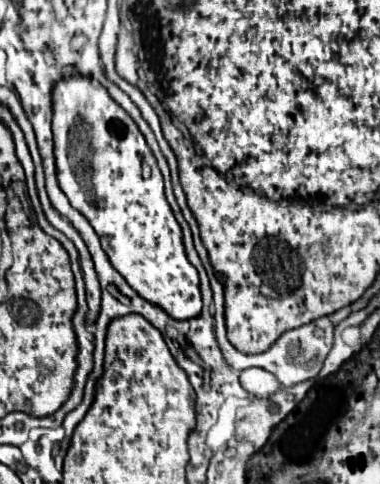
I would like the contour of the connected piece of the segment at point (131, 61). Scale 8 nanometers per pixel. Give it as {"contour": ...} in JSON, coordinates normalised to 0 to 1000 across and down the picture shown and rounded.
{"contour":[[[334,66],[318,74],[318,87],[308,95],[308,116],[303,116],[303,132],[308,132],[308,149],[345,174],[366,178],[366,161],[361,161],[361,116],[350,112],[350,74]]]}

